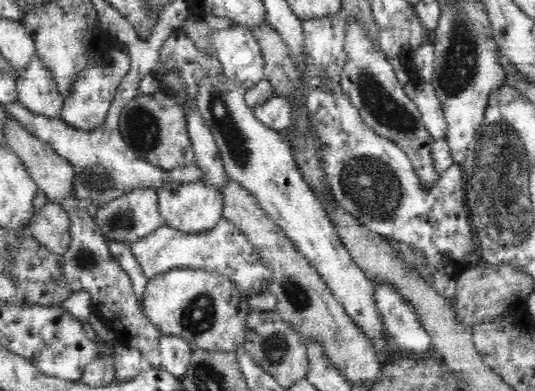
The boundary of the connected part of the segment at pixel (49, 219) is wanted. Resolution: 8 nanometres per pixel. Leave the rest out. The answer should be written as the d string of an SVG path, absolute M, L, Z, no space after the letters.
M48 202L33 216L28 234L47 250L62 255L71 242L71 221L60 204Z

